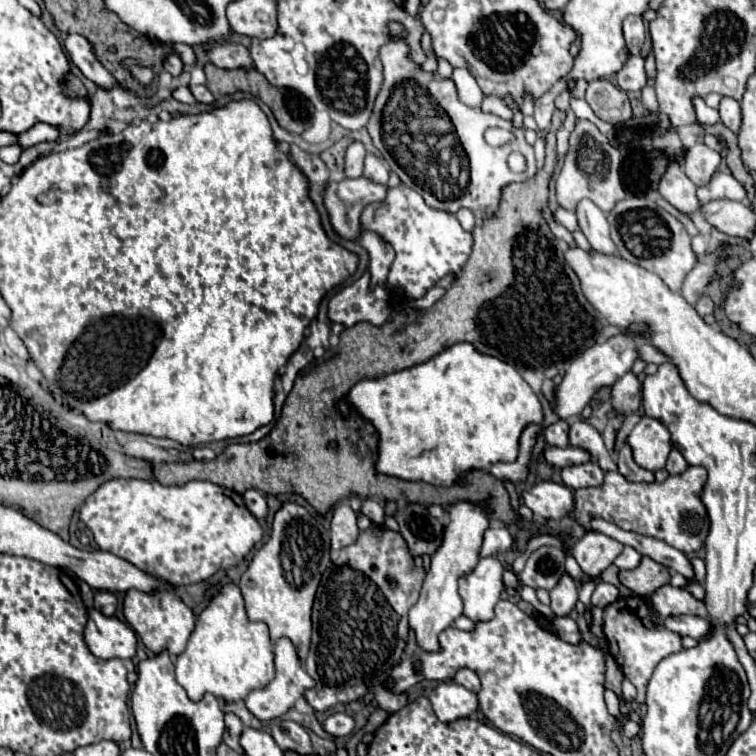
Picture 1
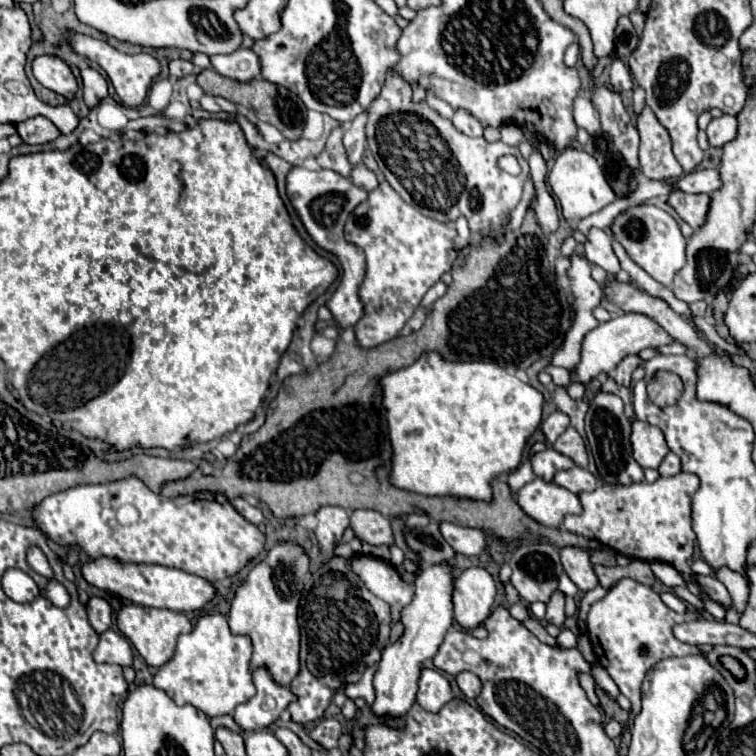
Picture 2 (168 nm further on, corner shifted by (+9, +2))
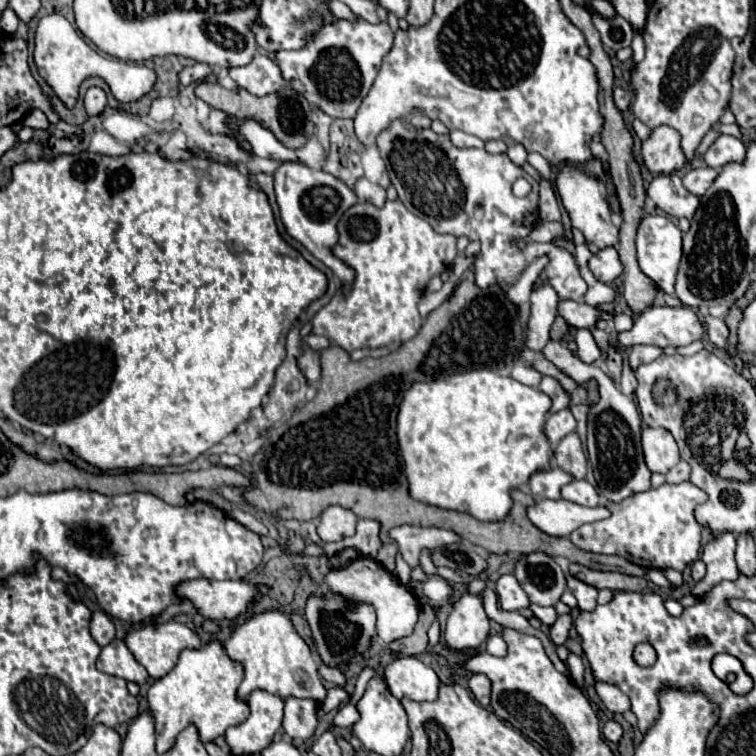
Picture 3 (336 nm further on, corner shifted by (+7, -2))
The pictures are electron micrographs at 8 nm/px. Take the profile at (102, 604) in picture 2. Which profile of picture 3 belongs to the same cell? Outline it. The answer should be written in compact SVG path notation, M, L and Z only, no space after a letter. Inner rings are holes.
M95 612L91 618L91 636L99 646L107 646L115 638L115 626L107 614Z

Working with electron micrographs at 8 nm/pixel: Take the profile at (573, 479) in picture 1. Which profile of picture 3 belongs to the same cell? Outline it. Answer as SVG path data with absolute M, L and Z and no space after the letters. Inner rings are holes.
M573 480L571 484L563 486L561 496L565 500L581 504L581 506L597 506L599 504L599 494L587 480Z

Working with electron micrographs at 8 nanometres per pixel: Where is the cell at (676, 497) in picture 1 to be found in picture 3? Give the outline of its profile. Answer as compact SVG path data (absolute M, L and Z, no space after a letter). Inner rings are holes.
M691 482L677 486L663 484L641 494L633 494L619 504L609 502L611 518L585 524L571 534L571 542L593 554L615 554L645 568L673 568L683 572L685 566L699 558L701 550L701 524L695 520L695 506L703 504L707 494Z

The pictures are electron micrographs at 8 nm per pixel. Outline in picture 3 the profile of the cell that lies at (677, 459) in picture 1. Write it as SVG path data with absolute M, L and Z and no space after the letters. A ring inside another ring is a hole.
M681 460L679 464L675 464L675 468L667 472L667 484L681 484L689 480L689 474L691 474L691 466L685 460Z

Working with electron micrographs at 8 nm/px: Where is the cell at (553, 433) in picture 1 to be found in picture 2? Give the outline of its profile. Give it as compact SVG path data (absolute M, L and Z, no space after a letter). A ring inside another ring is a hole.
M555 410L547 420L543 420L543 424L541 424L541 432L543 432L545 440L547 440L549 444L553 444L553 442L565 432L567 426L569 426L569 416L563 414L563 412L557 412L557 410Z

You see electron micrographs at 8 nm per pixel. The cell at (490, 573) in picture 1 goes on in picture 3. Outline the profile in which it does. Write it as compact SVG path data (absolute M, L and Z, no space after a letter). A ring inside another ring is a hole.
M481 578L469 582L469 590L455 602L445 626L445 644L457 654L477 650L489 638L489 618L483 610L479 590L485 588Z

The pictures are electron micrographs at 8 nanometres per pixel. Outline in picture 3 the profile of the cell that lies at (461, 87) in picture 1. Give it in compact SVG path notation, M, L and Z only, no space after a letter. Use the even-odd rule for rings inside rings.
M453 130L449 134L451 142L457 146L457 148L483 148L483 142L477 138L477 136L471 136L467 132L459 132L459 130Z

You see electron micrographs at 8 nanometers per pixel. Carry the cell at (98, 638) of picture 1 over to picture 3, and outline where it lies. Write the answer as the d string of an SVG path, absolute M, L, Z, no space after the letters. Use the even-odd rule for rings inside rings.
M115 638L111 644L107 644L97 660L99 672L123 678L127 682L135 684L145 684L147 682L147 670L133 658L129 648L125 646L123 640Z

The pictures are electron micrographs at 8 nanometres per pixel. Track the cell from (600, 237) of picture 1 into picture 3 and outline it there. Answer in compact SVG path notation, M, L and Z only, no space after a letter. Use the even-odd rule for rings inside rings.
M615 248L599 250L599 254L595 254L589 260L589 268L597 280L607 282L607 284L615 282L615 278L619 278L623 272L623 266L621 266L621 260L619 260L619 254Z

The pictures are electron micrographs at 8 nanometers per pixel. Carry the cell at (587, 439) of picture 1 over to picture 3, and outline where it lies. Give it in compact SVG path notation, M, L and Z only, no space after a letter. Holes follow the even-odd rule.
M575 432L567 434L555 448L555 462L557 466L571 474L573 478L581 480L585 478L585 470L587 470L587 458L583 454L583 446L581 446L581 440Z

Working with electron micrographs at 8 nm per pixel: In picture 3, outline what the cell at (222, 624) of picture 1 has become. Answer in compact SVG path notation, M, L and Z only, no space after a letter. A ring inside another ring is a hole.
M209 642L199 650L183 650L179 654L177 666L163 678L155 680L147 692L149 712L155 720L155 736L157 736L157 754L165 754L173 748L175 738L189 724L193 724L199 732L199 740L203 744L213 742L223 736L229 726L237 726L247 718L247 702L237 700L237 688L243 680L243 668L235 664L225 648L219 642Z

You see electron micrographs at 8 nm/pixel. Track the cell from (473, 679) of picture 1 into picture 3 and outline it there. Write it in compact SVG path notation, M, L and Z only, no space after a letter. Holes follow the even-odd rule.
M475 674L469 680L469 688L475 694L477 702L487 708L491 702L491 680L485 674Z

